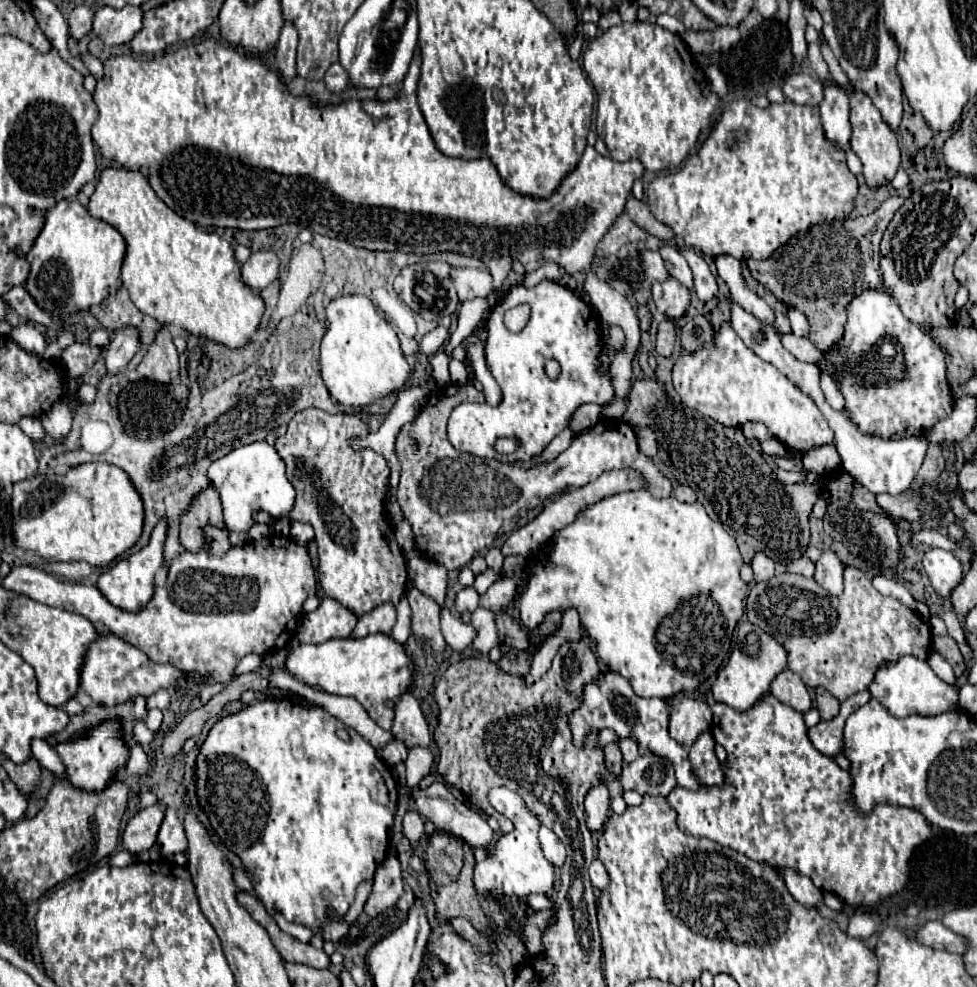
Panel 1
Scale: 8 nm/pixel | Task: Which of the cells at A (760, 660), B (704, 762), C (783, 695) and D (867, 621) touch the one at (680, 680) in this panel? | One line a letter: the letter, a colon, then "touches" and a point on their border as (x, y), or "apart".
A: touches (731, 646)
B: apart
C: apart
D: touches (745, 600)

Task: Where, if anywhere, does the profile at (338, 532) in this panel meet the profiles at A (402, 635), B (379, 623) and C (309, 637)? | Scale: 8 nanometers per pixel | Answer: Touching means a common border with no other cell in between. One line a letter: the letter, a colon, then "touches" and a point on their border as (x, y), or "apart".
A: touches (399, 600)
B: touches (377, 606)
C: touches (343, 605)

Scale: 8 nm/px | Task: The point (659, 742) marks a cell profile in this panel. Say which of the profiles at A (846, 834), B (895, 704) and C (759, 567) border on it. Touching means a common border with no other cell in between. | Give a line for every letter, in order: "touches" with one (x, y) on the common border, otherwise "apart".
A: touches (689, 789)
B: apart
C: apart

